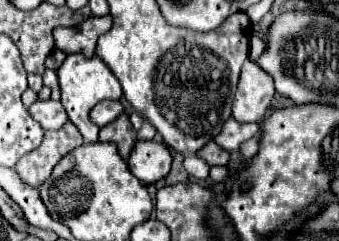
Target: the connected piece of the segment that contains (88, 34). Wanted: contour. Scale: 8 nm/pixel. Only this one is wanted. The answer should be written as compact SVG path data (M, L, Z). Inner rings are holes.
M101 16L101 18L87 18L85 22L77 24L77 26L57 26L53 30L55 36L55 46L65 52L65 54L75 54L81 52L85 56L93 56L95 54L95 46L97 46L97 38L107 32L111 28L113 20L109 16Z

